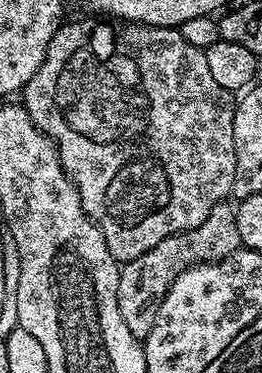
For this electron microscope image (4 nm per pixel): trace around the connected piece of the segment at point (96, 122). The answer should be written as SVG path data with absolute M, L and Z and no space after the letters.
M90 18L84 19L83 22L63 21L48 44L48 52L46 53L44 64L40 64L40 68L36 68L36 76L32 76L32 80L28 80L28 84L22 87L20 91L20 102L21 105L25 106L28 116L32 116L36 128L40 128L45 132L57 145L60 164L64 168L66 175L72 180L74 187L78 189L78 195L82 201L84 212L100 228L100 232L108 244L108 252L112 252L112 256L119 264L125 264L136 260L136 256L144 256L144 252L148 252L148 248L156 248L156 244L160 244L160 240L164 240L173 234L179 234L185 230L196 228L196 224L204 224L204 220L210 215L214 205L217 202L225 202L231 197L234 188L234 177L236 176L236 148L234 147L234 107L236 102L230 91L216 84L215 79L211 75L211 69L208 68L208 61L205 59L206 51L196 48L192 44L188 44L188 40L184 40L181 29L168 26L145 26L142 22L123 22L121 20L98 21L102 22L93 22Z

